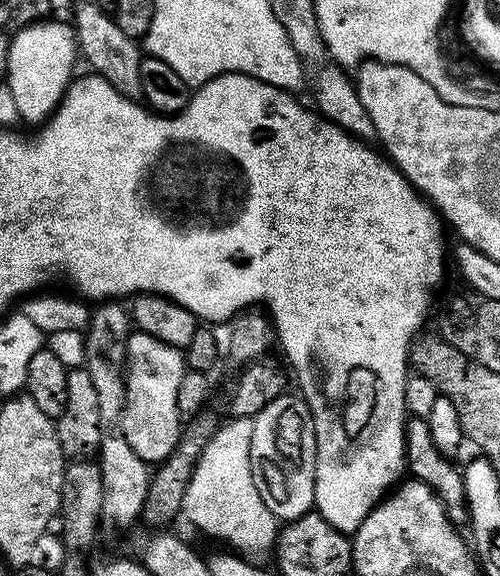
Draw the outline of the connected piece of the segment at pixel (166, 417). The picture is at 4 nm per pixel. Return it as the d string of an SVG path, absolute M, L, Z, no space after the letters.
M133 330L127 339L125 405L121 413L121 431L138 457L148 465L159 465L174 450L182 428L178 413L178 384L186 370L184 352L166 345L150 333Z

